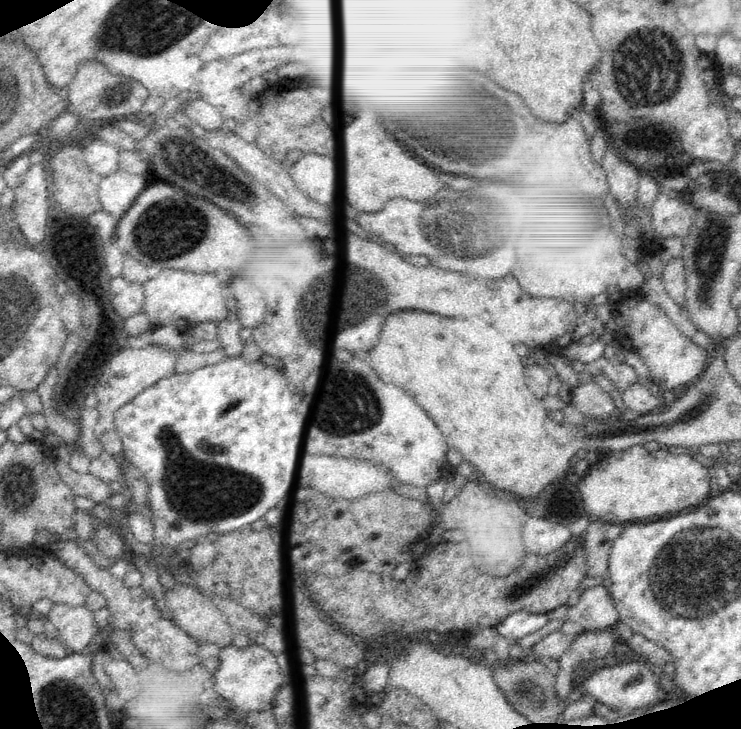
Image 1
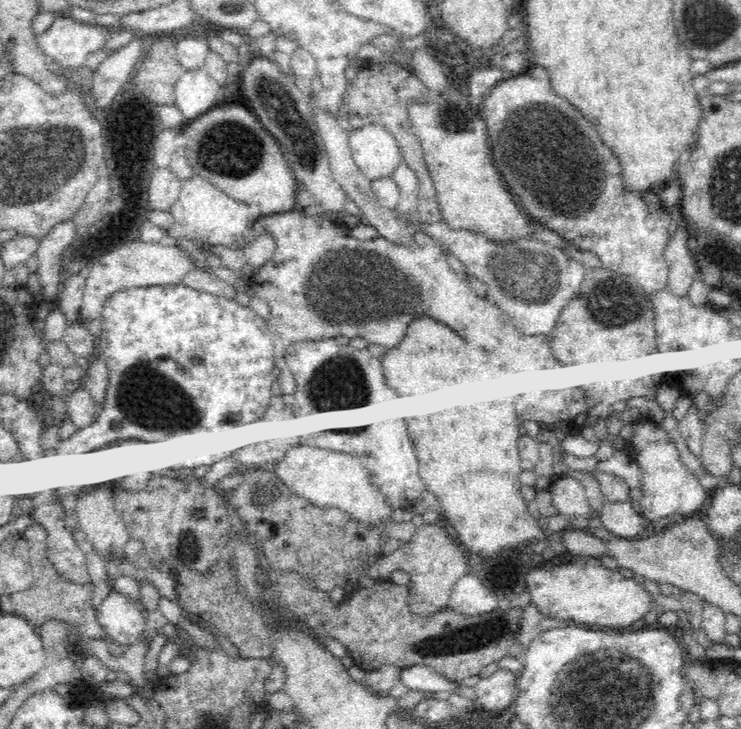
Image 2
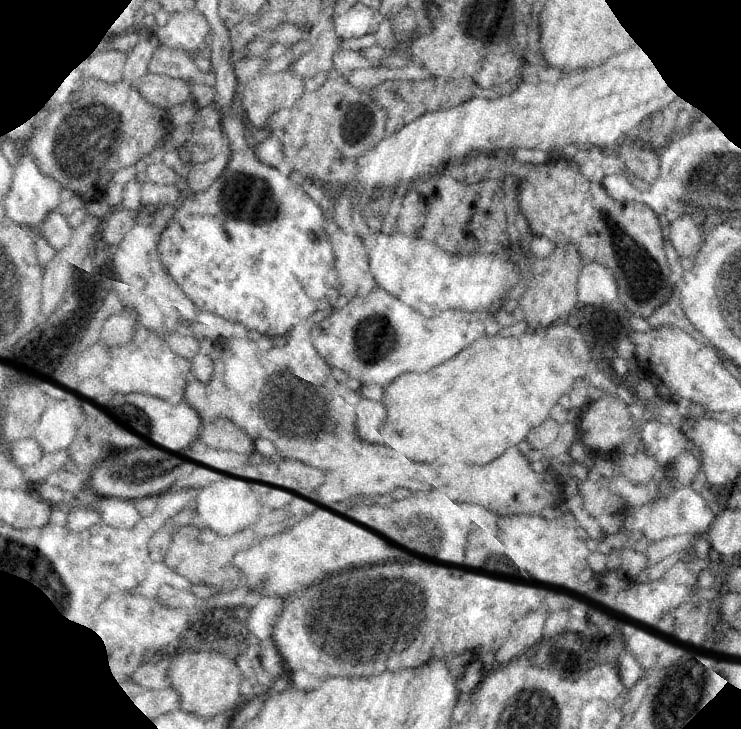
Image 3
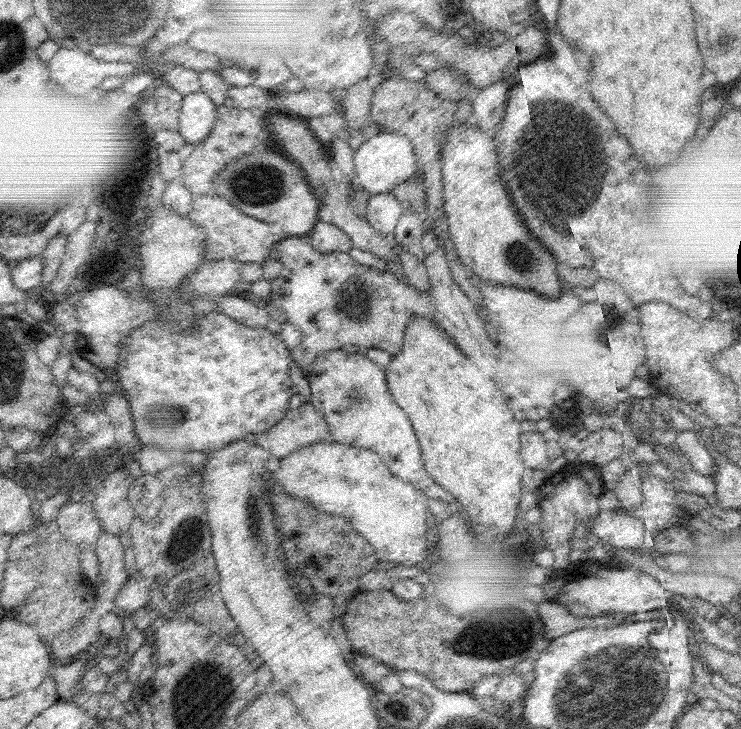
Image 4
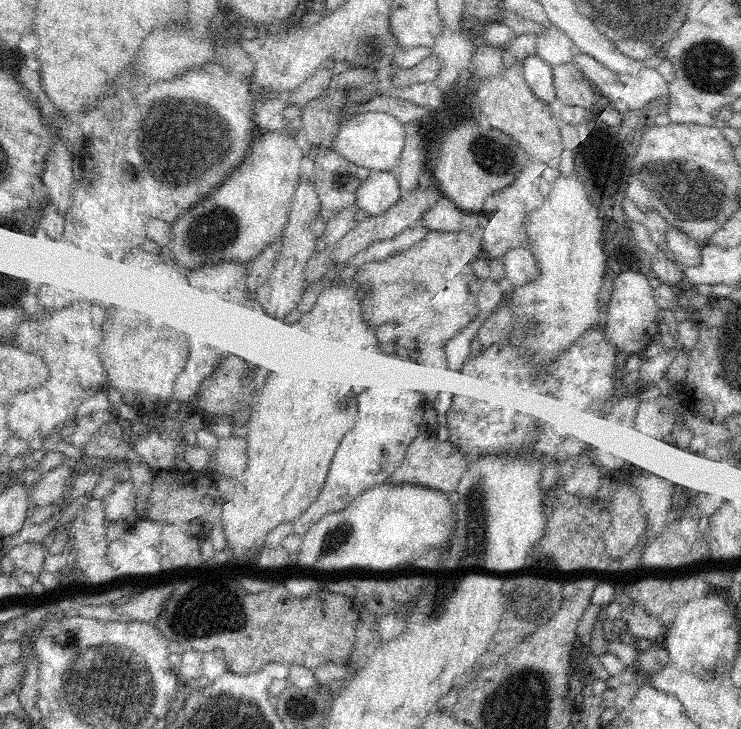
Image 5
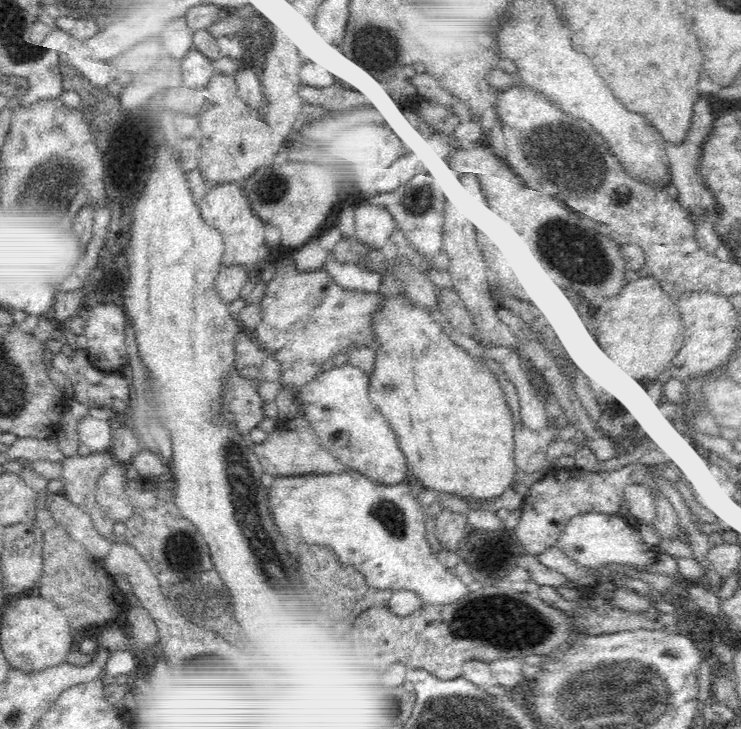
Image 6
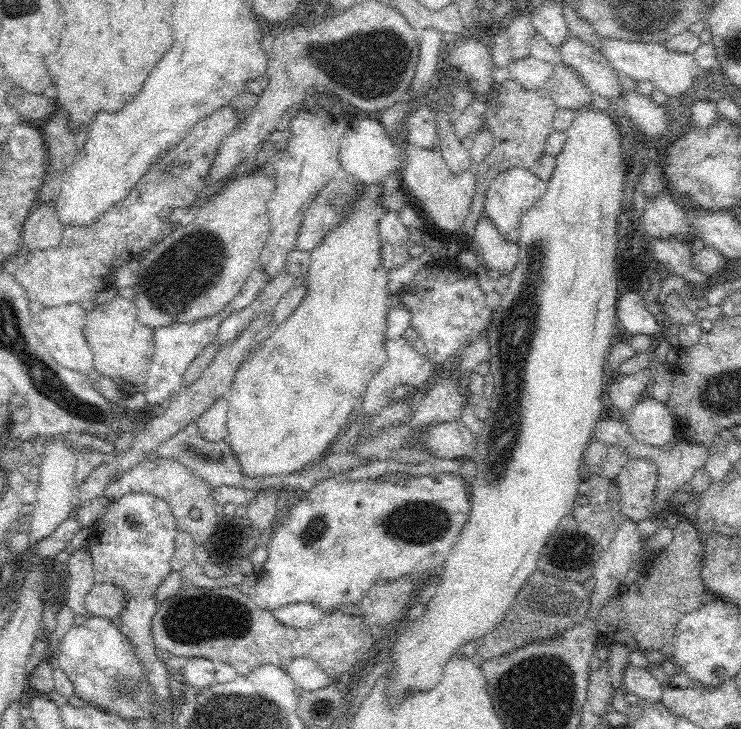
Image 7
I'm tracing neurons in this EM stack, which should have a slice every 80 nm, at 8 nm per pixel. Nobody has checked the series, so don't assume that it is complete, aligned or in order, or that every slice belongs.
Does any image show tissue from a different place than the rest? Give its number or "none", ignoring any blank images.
none

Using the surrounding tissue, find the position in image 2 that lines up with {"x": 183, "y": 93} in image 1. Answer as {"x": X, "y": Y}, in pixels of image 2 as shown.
{"x": 290, "y": 28}

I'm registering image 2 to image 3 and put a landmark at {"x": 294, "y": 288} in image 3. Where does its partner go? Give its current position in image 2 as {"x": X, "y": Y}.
{"x": 245, "y": 371}

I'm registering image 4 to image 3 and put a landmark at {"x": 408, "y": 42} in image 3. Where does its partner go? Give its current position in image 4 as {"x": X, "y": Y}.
{"x": 163, "y": 637}

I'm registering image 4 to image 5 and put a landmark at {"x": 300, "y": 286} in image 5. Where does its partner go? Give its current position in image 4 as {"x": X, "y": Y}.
{"x": 447, "y": 314}

